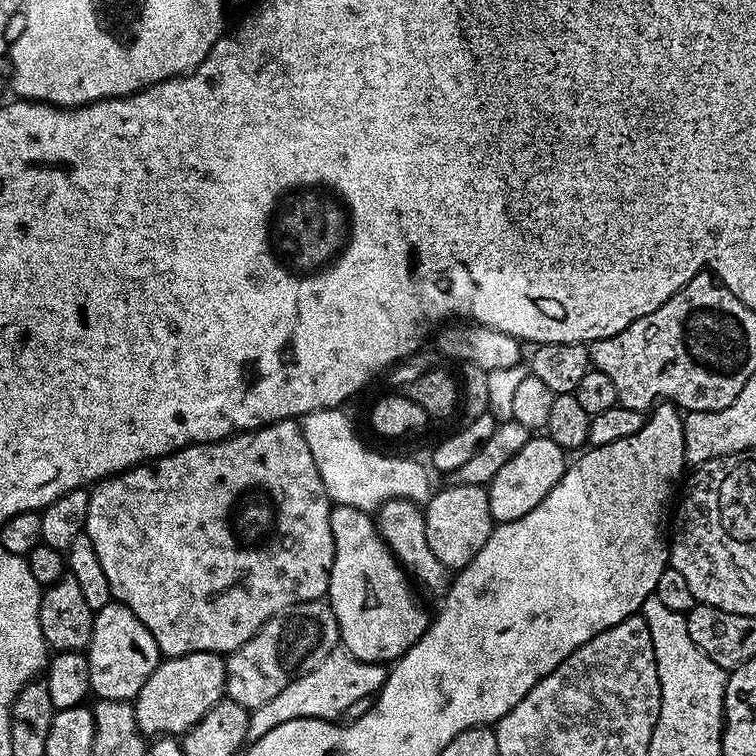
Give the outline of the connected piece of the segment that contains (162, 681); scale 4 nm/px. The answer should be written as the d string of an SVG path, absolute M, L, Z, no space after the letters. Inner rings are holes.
M195 652L161 659L160 665L146 678L146 686L136 695L134 707L140 731L148 738L179 738L225 695L223 655Z

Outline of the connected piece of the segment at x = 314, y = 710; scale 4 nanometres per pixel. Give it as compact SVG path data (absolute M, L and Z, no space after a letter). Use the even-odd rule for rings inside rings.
M343 650L326 654L326 658L322 658L322 662L314 666L314 670L292 677L286 690L280 691L275 698L270 698L270 702L255 708L248 717L248 740L262 738L262 734L270 734L274 726L282 726L282 722L290 722L294 718L339 721L343 717L340 715L350 711L359 700L367 701L375 697L384 685L385 675L386 668L383 664L362 662Z

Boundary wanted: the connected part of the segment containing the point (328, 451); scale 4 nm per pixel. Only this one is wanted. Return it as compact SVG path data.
M340 408L314 410L302 417L302 427L306 446L310 446L310 454L314 454L314 466L318 466L318 474L333 505L354 506L358 510L372 514L391 500L415 500L421 506L428 503L428 497L434 491L434 485L428 481L429 469L427 467L424 469L416 460L403 460L400 456L383 456L380 452L371 452L356 437L356 432L352 429L352 424L348 421L344 410Z

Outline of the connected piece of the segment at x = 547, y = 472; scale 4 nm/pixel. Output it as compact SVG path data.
M546 434L533 435L526 446L522 446L522 450L518 450L518 454L514 454L514 458L510 458L510 462L506 462L498 474L494 474L492 483L487 485L493 521L505 524L530 514L530 510L534 510L534 506L538 506L538 502L542 502L542 498L554 490L554 486L558 486L566 467L564 456L565 449L560 448L558 442Z

